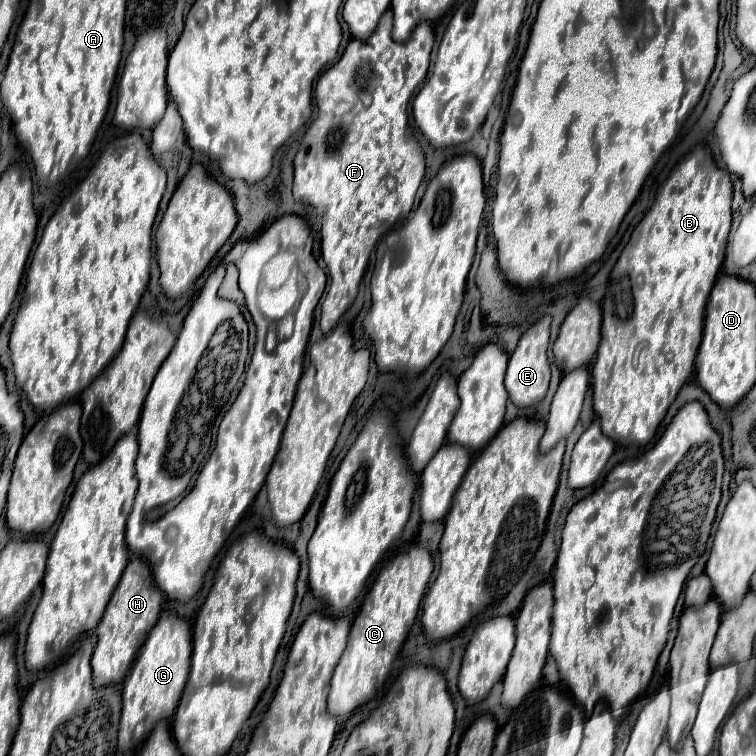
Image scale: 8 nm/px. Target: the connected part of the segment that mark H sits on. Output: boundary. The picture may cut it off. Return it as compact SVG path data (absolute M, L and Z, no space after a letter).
M133 557L127 565L127 569L121 575L121 581L103 613L103 619L97 625L97 647L91 659L93 667L93 683L95 687L107 687L107 685L121 685L127 669L131 667L137 649L141 647L143 639L155 625L159 611L161 611L163 595L153 585L151 569L145 559Z

